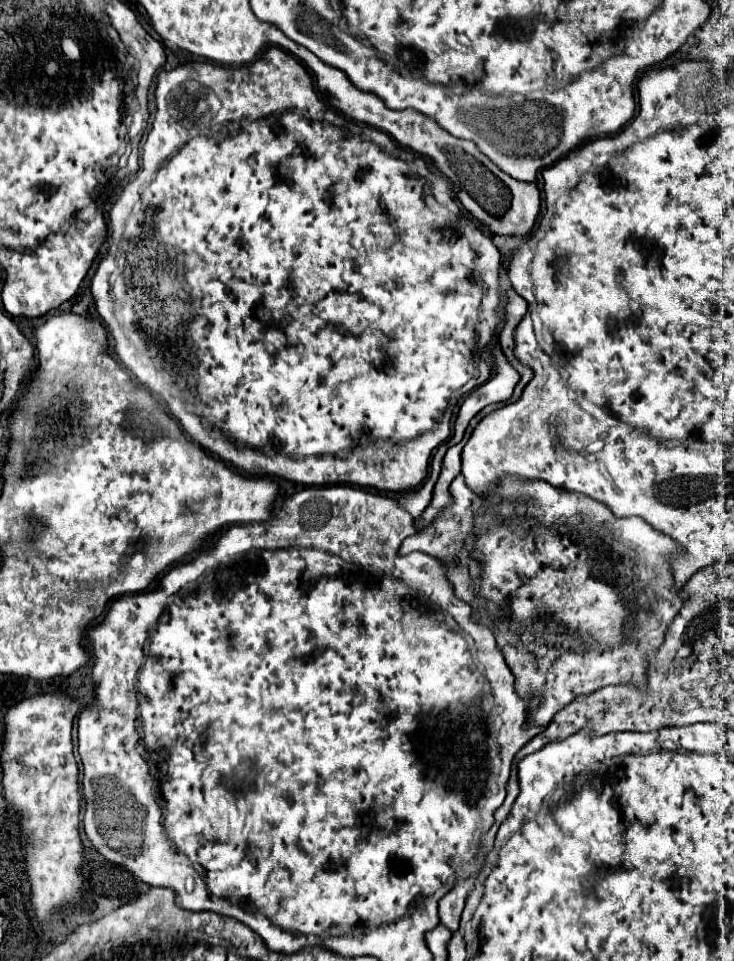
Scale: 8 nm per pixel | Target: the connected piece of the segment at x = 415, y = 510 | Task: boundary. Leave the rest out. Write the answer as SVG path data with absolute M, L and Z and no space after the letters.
M449 442L449 444L443 444L443 446L439 448L439 452L435 454L435 458L433 458L433 462L431 462L431 466L429 466L429 476L425 478L423 486L421 486L419 490L415 490L415 492L409 492L403 500L399 500L399 504L405 506L405 510L407 510L413 518L421 518L421 514L423 514L425 508L429 506L429 502L431 502L431 492L433 492L433 486L435 486L435 482L437 482L439 468L441 468L441 460L443 460L443 450L449 448L449 446L451 446L451 442Z

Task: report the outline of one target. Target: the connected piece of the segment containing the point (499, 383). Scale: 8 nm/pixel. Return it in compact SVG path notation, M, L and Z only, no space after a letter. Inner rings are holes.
M495 348L493 350L495 354L495 372L493 376L481 384L479 388L475 388L467 400L463 402L461 410L459 410L459 416L455 420L455 428L457 428L457 434L455 438L459 440L463 436L463 430L469 426L469 420L481 412L485 406L489 404L495 404L495 402L505 402L507 398L511 398L513 394L513 388L515 384L519 382L519 374L517 370L507 362L507 358L503 356L501 348ZM461 434L461 436L459 436Z

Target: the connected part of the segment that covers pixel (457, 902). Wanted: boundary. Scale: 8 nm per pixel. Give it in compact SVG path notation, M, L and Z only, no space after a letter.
M471 874L463 884L461 884L461 890L459 890L459 884L449 892L445 894L445 898L441 898L439 902L439 920L443 926L447 926L451 932L457 932L459 928L459 920L461 920L461 914L463 914L463 908L465 908L465 900L469 896L469 892L473 890L473 882L475 882L475 876L477 874Z

